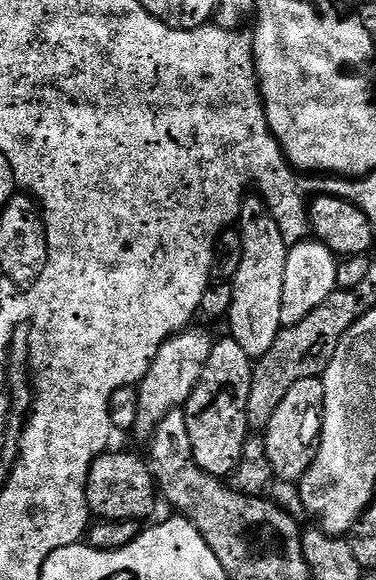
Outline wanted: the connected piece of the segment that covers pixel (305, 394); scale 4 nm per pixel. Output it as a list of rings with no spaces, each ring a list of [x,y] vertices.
[[[321,377],[302,378],[302,382],[294,382],[290,390],[286,390],[286,398],[278,402],[278,410],[270,418],[262,435],[266,454],[270,458],[272,475],[277,481],[300,481],[310,470],[320,445],[320,431],[324,425],[324,382]]]

